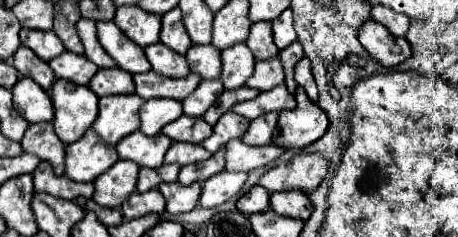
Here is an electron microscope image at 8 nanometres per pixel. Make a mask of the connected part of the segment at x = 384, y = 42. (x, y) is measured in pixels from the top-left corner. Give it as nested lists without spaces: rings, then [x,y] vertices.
[[[367,20],[359,28],[357,40],[373,60],[377,60],[381,66],[387,66],[387,68],[397,66],[411,56],[409,42],[405,38],[393,36],[383,24],[375,20]]]

